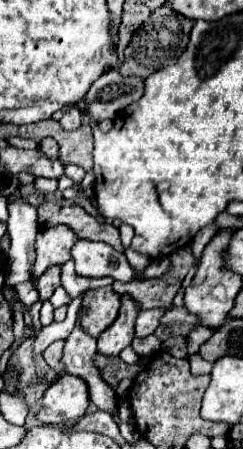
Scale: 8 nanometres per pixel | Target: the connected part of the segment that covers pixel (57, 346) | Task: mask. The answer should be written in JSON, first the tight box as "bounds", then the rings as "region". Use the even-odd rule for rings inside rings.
{"bounds":[43,340,65,374],"region":[[[57,340],[53,342],[45,352],[43,352],[43,358],[47,360],[47,364],[57,372],[57,374],[65,374],[63,370],[59,370],[59,360],[61,360],[61,352],[63,352],[63,340]]]}

